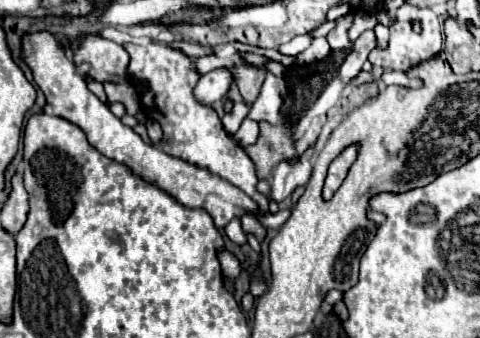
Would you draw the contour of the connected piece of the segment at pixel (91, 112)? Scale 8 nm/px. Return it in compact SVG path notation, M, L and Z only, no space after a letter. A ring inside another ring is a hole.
M48 30L24 34L20 58L32 68L34 82L44 92L46 102L52 106L56 116L62 116L62 118L74 122L76 126L80 126L84 130L88 142L96 150L100 150L104 156L130 166L138 176L160 186L162 190L166 190L170 196L174 196L184 206L206 210L212 216L218 230L222 230L232 218L236 218L236 216L240 218L242 214L248 214L248 212L254 212L258 216L258 220L262 222L262 226L272 228L272 230L280 228L288 220L288 216L290 216L288 210L278 210L276 214L270 214L270 212L260 214L258 204L250 196L246 196L242 190L232 186L230 182L218 178L216 174L210 174L206 168L200 168L186 160L170 156L170 154L162 152L160 148L156 148L154 144L146 144L132 128L124 126L120 122L120 118L116 118L102 100L98 100L88 90L86 80L76 72L74 62L66 56L60 42Z

